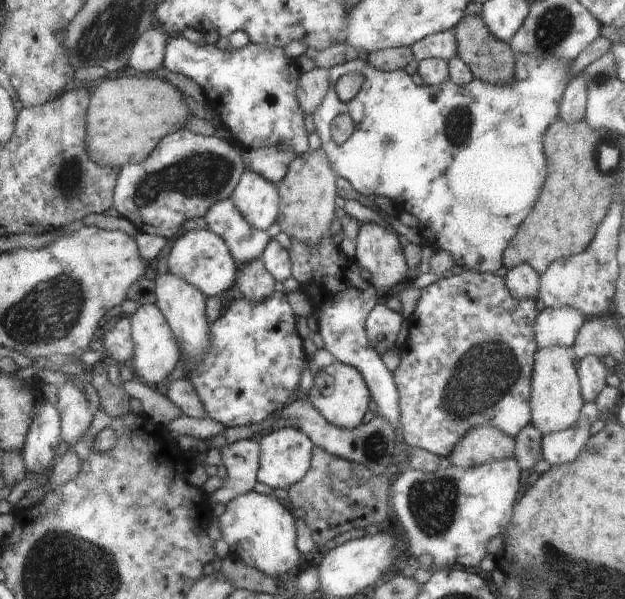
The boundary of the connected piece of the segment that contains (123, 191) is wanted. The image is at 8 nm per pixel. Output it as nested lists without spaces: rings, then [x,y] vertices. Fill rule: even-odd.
[[[186,128],[178,129],[160,139],[158,146],[152,150],[148,158],[140,164],[126,164],[117,169],[117,181],[113,194],[113,206],[121,217],[132,222],[140,233],[160,235],[172,241],[192,220],[204,217],[212,203],[231,196],[236,188],[245,164],[243,150],[232,140],[196,134]]]

